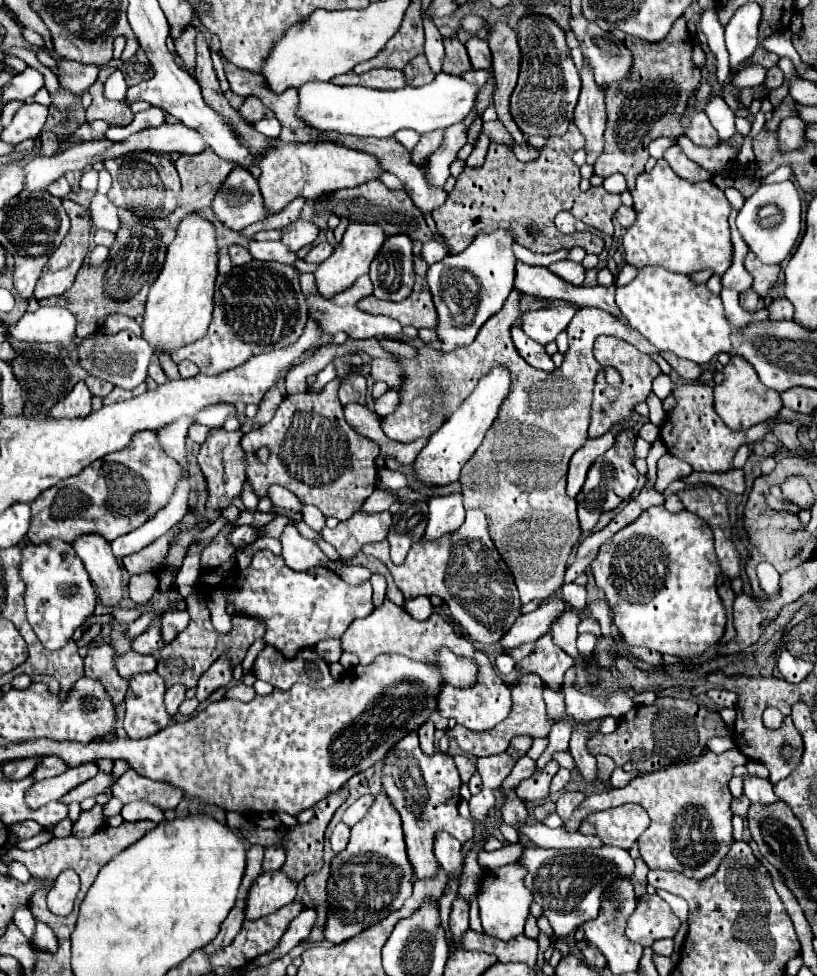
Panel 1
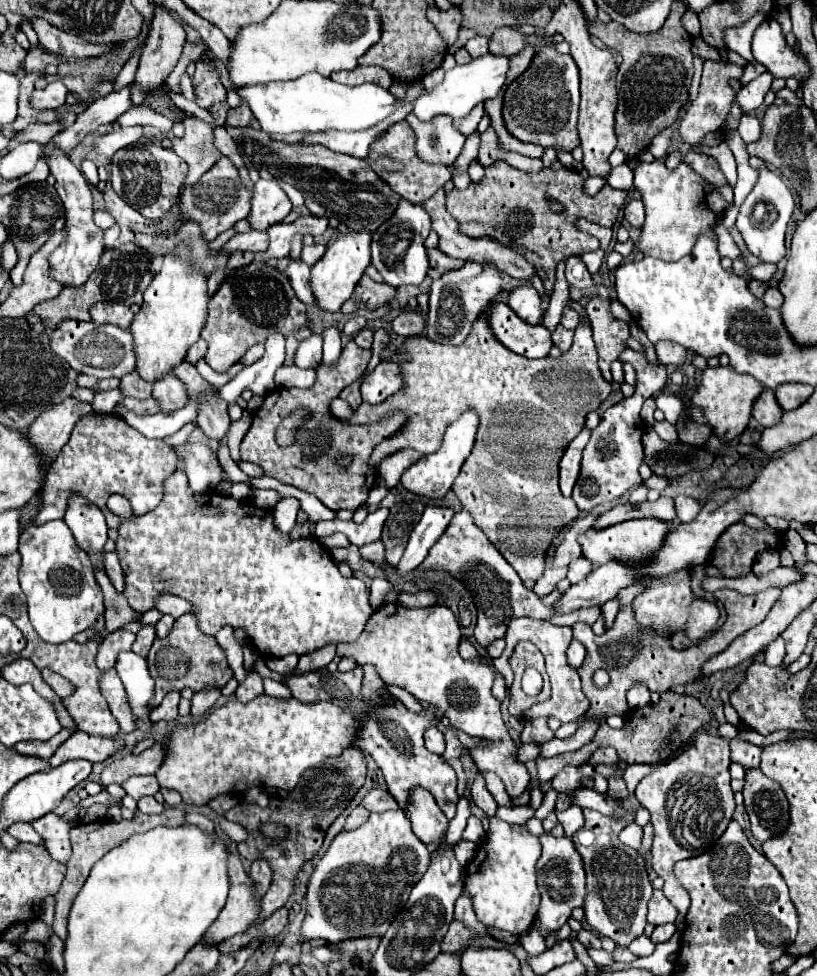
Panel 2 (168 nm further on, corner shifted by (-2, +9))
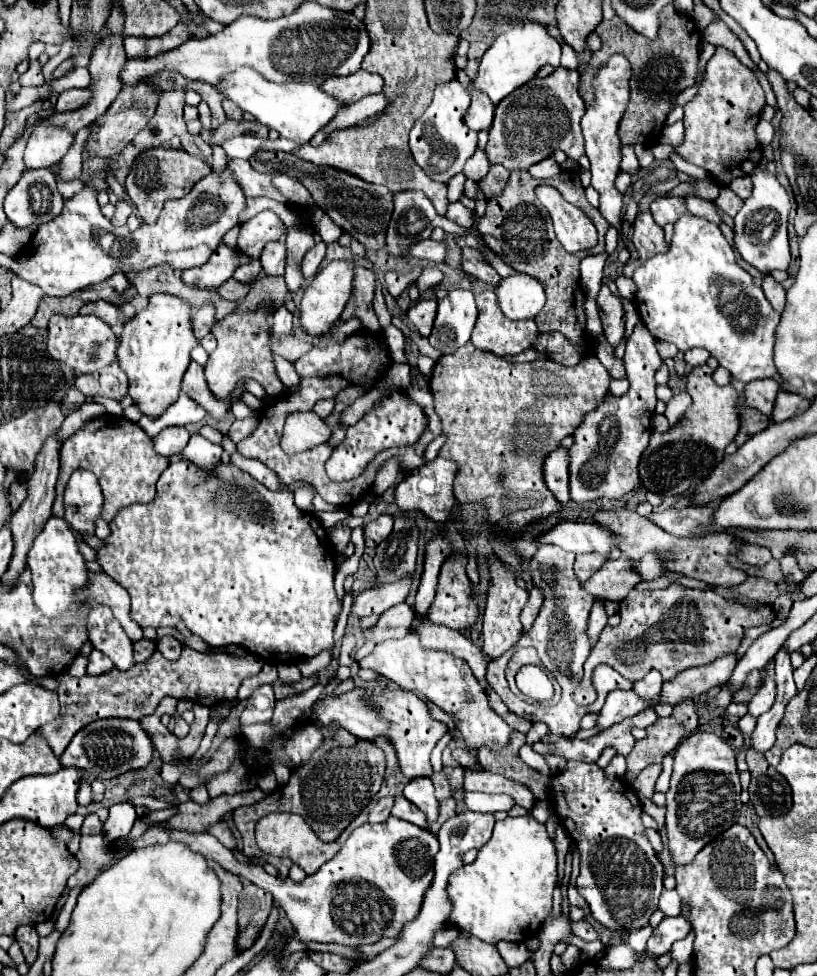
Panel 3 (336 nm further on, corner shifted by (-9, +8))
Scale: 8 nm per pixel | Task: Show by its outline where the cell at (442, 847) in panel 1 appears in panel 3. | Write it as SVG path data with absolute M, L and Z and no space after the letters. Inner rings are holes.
M414 778L404 786L404 796L416 804L426 816L428 822L434 822L438 816L438 800L434 796L434 786L430 778Z

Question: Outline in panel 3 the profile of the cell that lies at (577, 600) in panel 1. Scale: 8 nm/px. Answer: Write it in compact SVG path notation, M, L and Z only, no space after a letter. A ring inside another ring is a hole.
M578 554L576 556L576 564L574 564L574 572L576 576L586 582L592 578L592 574L596 570L600 570L600 566L608 560L608 554Z

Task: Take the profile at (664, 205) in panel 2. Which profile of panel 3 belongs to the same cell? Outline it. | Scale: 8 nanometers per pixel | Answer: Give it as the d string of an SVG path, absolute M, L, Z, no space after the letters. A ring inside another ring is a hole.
M667 197L664 200L654 200L650 212L660 226L666 226L666 224L674 224L686 212L686 206L682 198Z

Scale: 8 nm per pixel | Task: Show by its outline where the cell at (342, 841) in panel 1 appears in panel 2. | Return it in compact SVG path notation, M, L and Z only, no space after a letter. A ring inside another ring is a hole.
M355 807L351 813L349 813L349 817L347 817L347 823L345 823L345 831L353 831L353 829L357 829L359 825L363 825L365 821L367 821L367 817L369 817L369 811L365 811L365 809L361 809L361 807Z

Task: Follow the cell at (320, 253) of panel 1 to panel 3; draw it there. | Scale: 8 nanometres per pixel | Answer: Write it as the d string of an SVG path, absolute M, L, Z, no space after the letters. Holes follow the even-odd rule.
M320 242L320 244L316 244L316 246L304 256L304 260L302 260L302 276L304 276L304 280L310 280L310 278L316 276L318 268L320 268L320 264L322 264L322 260L324 260L324 254L326 254L326 244Z

